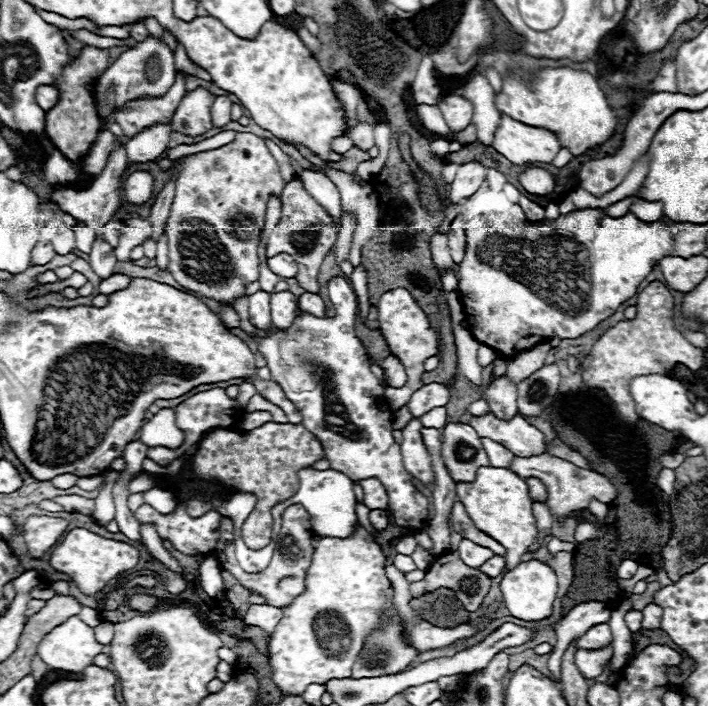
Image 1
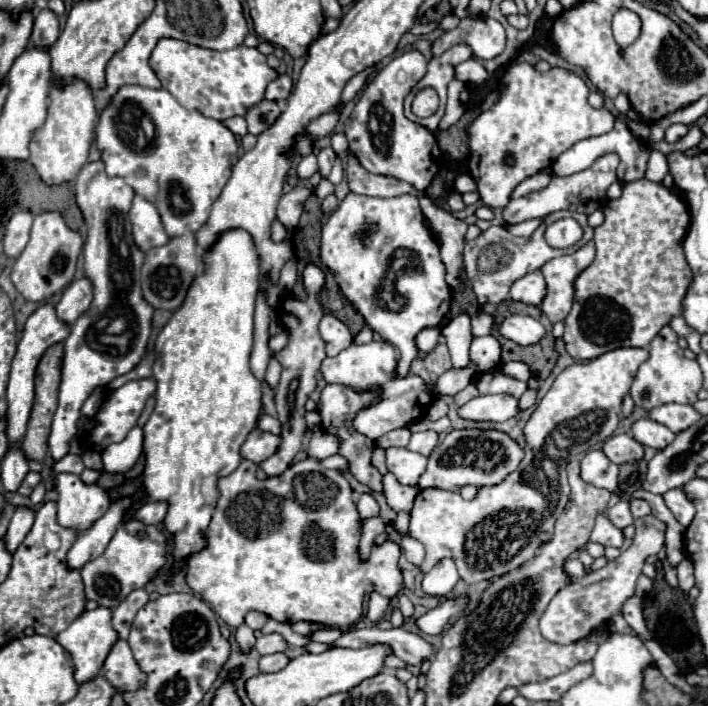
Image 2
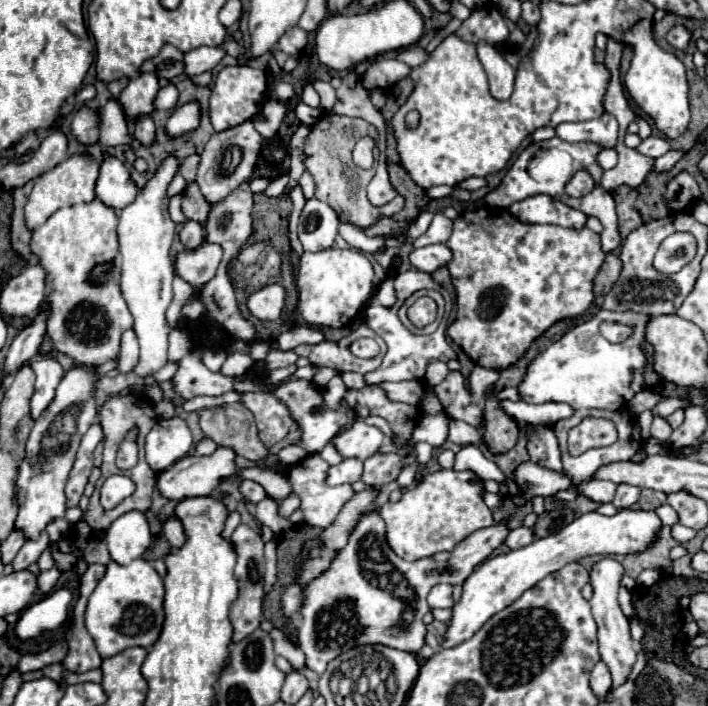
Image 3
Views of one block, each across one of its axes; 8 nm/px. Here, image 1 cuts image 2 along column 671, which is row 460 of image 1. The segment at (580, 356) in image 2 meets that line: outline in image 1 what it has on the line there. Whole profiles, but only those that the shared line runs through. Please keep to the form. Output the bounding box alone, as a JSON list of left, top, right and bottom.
[192,422,324,550]

